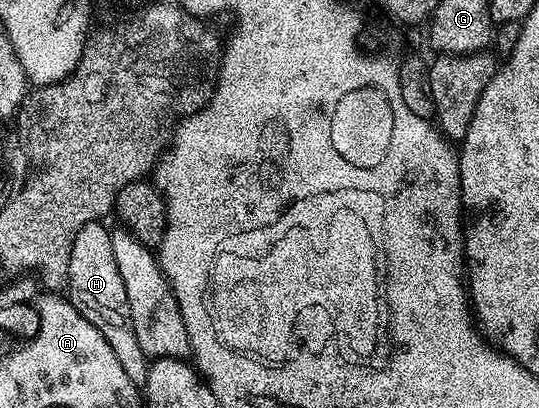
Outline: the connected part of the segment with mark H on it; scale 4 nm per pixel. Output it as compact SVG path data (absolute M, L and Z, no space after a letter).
M102 220L90 221L81 227L81 231L77 231L77 239L73 239L73 251L69 255L69 275L65 289L77 311L85 315L85 319L89 319L89 323L93 323L101 335L105 335L105 343L109 343L113 355L117 355L117 363L121 363L125 375L129 375L135 385L142 387L147 378L149 359L137 344L133 319L129 315L129 299L125 295L125 283L121 279L121 271L117 271L117 259L113 259L111 229L103 224Z

